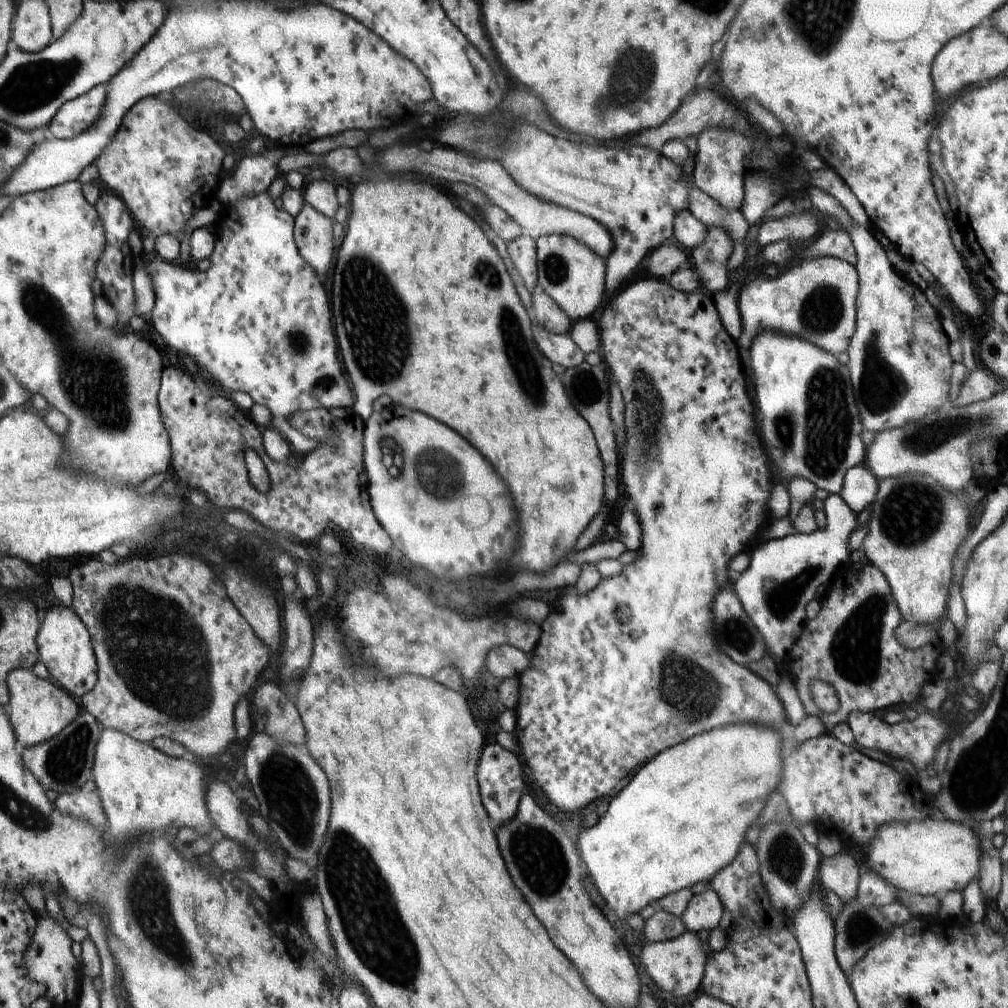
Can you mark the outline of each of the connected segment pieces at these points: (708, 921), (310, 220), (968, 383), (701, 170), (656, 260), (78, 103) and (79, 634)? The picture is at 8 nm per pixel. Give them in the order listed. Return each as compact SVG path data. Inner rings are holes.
M707 887L699 894L694 894L688 901L686 910L680 918L688 931L712 930L724 914L724 905L712 887Z
M306 202L295 218L293 237L299 253L320 276L332 266L332 224Z
M976 369L967 374L965 382L962 384L957 400L950 403L950 406L961 407L967 404L977 403L992 398L996 392L1004 386L998 383L990 374L986 374L983 369Z
M710 127L696 138L698 151L694 154L693 183L725 209L739 209L745 197L743 178L747 171L742 161L752 152L753 144L736 131L716 127Z
M675 241L666 242L653 250L650 255L648 268L650 274L657 279L667 279L671 274L680 270L680 266L692 266L684 248Z
M98 85L77 99L64 103L48 127L56 139L73 139L86 132L100 117L108 85Z
M62 604L51 607L44 616L35 641L41 661L73 698L80 698L94 688L97 681L97 662L91 636L86 625L71 607Z

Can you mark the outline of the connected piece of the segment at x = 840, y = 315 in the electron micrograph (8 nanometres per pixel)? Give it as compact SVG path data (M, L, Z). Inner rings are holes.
M818 257L814 260L806 260L776 279L769 276L755 279L743 286L740 296L737 298L743 328L737 344L740 348L749 350L752 339L758 331L774 331L807 340L837 357L847 351L851 336L855 331L859 286L856 267L836 257Z

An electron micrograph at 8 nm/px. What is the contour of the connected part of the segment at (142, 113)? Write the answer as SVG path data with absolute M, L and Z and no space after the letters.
M166 96L146 97L131 106L123 116L121 127L101 150L94 163L98 167L99 177L122 199L133 219L140 222L146 232L152 232L157 237L179 237L181 243L177 263L192 266L189 245L191 234L184 231L185 226L201 208L217 205L217 193L224 184L220 174L223 171L222 159L225 153L208 134L194 130L176 110L172 110L172 106L164 104L160 98L164 100Z

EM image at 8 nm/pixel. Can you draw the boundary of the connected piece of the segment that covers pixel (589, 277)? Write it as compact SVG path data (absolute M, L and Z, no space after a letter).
M549 234L535 239L537 281L543 291L558 304L572 322L591 318L605 303L605 259L582 242L568 235Z

